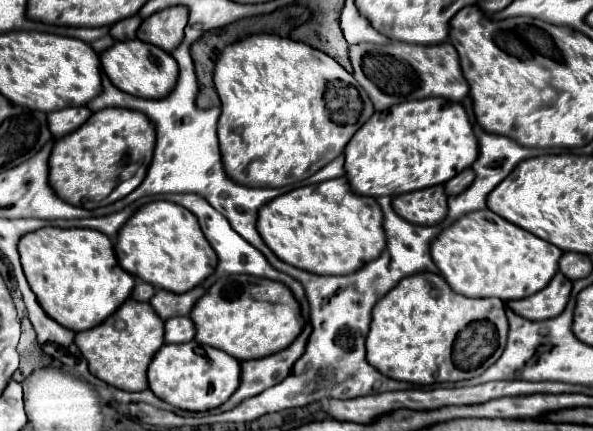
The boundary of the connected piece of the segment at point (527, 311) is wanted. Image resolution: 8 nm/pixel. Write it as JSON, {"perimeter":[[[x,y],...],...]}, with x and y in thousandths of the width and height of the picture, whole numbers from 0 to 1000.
{"perimeter":[[[939,631],[933,650],[906,682],[879,696],[862,696],[855,710],[889,742],[926,742],[949,724],[963,682],[963,650]]]}

